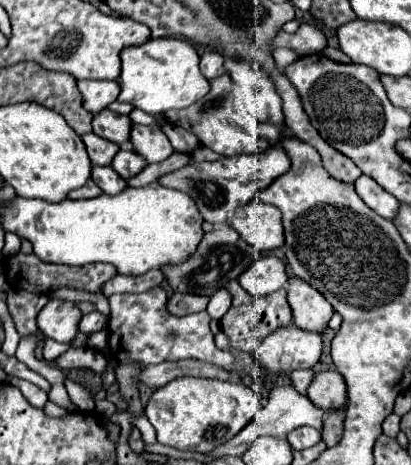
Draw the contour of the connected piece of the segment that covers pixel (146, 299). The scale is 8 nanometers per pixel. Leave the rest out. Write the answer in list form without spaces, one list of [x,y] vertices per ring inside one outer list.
[[[155,287],[147,293],[139,295],[111,295],[111,321],[109,321],[109,347],[117,361],[131,363],[141,361],[145,365],[155,365],[179,359],[199,359],[207,363],[215,363],[225,369],[233,369],[233,355],[229,351],[221,351],[213,343],[213,333],[209,329],[209,313],[193,313],[187,317],[175,317],[165,309],[167,295],[161,287]]]

